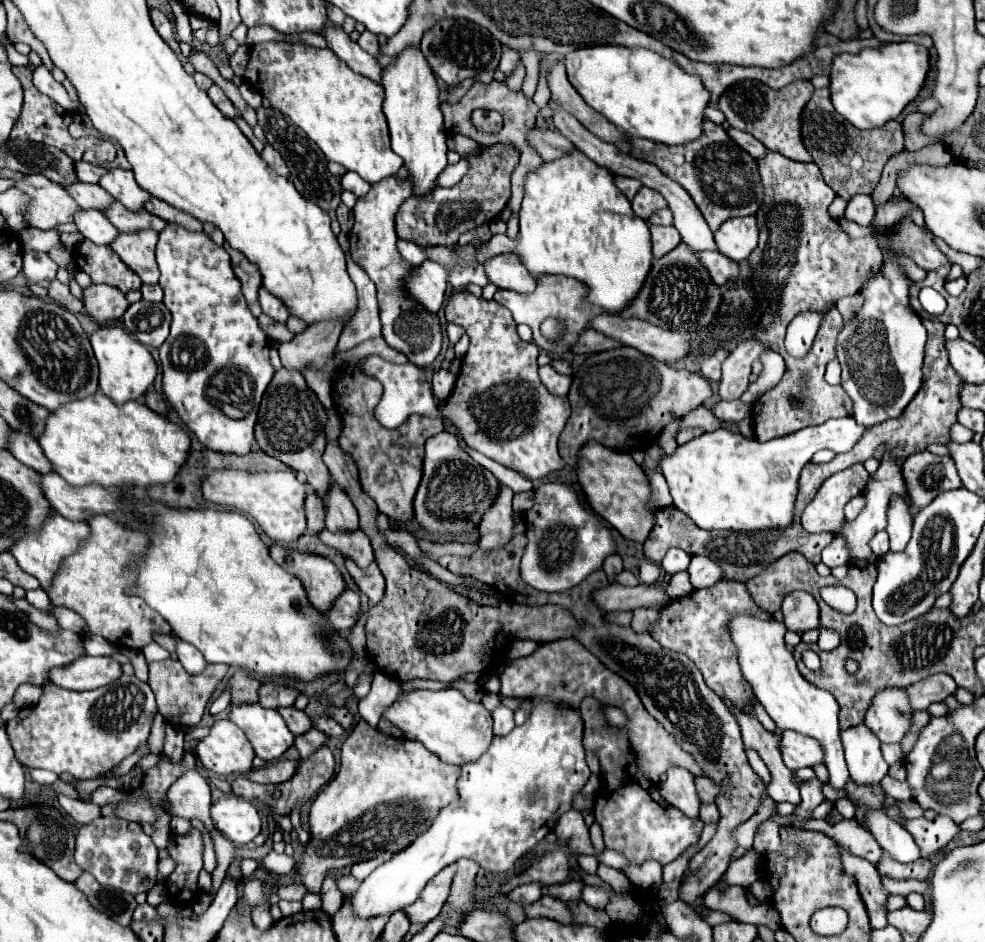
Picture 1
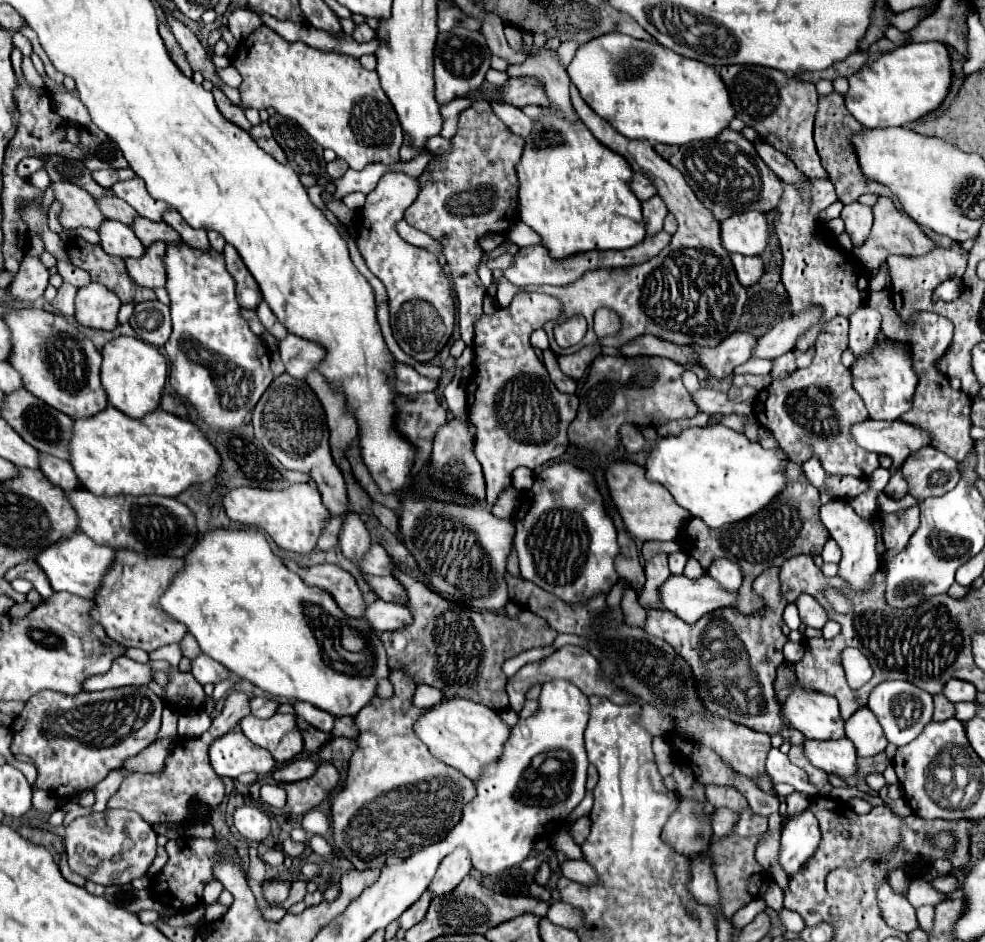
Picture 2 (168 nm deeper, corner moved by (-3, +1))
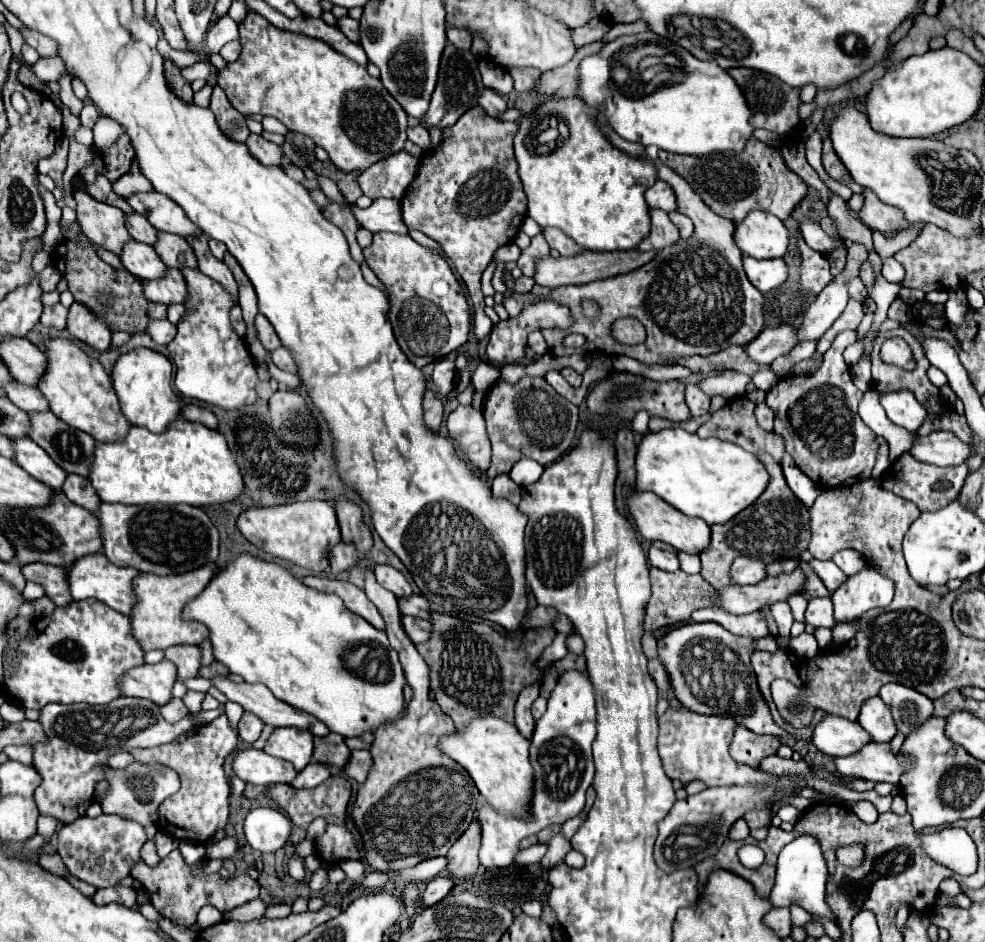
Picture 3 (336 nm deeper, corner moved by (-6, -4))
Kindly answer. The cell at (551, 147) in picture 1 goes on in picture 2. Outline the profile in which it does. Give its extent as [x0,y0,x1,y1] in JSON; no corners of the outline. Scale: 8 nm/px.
[491,103,535,137]

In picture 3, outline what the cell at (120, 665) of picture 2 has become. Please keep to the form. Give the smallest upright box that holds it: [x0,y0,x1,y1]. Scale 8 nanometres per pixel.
[122,660,176,706]

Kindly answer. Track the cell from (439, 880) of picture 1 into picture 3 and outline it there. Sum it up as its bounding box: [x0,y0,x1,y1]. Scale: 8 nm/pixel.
[448,818,482,882]

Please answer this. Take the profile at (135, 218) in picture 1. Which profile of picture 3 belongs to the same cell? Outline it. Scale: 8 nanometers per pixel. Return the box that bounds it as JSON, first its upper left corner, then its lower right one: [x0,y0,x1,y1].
[154,234,198,268]

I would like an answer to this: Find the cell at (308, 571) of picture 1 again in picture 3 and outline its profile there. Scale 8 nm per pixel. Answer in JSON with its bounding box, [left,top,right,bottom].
[302,576,384,630]

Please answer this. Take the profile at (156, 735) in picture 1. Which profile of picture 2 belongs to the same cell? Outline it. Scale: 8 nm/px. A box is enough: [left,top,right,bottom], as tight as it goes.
[125,737,173,773]

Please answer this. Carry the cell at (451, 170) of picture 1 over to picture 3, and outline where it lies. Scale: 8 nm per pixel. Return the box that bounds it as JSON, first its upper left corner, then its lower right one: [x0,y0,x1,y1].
[364,232,472,368]

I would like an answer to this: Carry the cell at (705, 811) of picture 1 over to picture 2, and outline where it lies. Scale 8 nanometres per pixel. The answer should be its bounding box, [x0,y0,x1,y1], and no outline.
[711,807,735,837]

